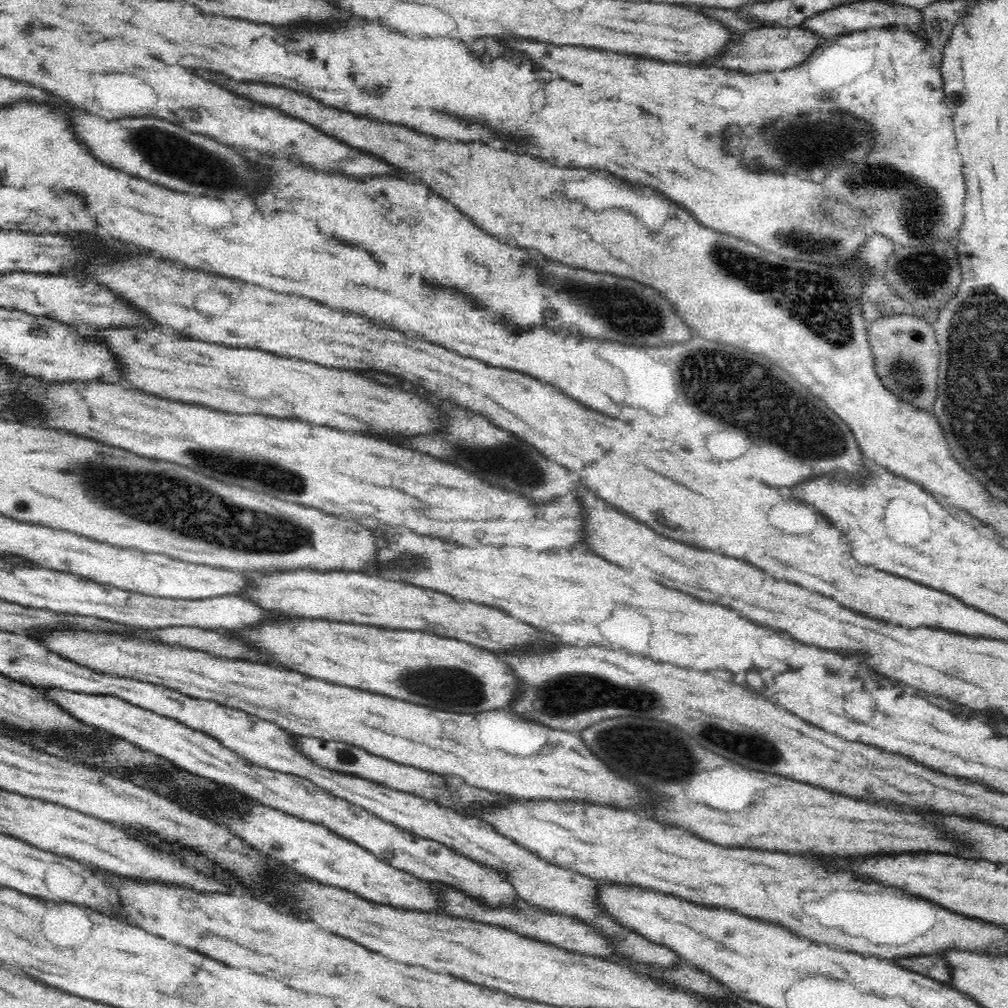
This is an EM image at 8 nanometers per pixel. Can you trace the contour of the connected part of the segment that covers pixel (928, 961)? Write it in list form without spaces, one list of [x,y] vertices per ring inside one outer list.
[[[930,954],[928,957],[902,958],[892,962],[905,970],[922,974],[944,985],[950,986],[954,982],[952,963],[938,954]]]

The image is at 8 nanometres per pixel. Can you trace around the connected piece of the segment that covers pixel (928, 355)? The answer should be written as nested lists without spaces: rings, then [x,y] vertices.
[[[905,314],[867,324],[868,342],[876,359],[876,371],[884,385],[902,401],[911,402],[927,411],[932,411],[936,400],[939,374],[938,356],[932,354],[938,348],[932,328],[926,318]]]

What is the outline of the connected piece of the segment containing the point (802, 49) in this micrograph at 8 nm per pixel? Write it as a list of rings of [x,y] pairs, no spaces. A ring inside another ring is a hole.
[[[764,26],[744,32],[743,38],[736,38],[732,44],[731,51],[728,54],[724,54],[724,58],[712,63],[706,63],[706,67],[728,68],[729,70],[748,72],[748,74],[787,70],[806,62],[825,40],[828,39],[808,28]]]

